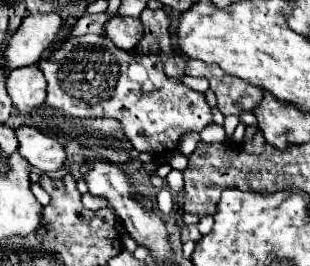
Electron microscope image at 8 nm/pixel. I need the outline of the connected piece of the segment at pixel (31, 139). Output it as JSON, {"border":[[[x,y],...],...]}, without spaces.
{"border":[[[22,126],[16,128],[16,136],[20,140],[18,152],[38,170],[42,172],[56,172],[64,166],[66,160],[66,150],[64,146],[56,140],[50,138],[36,128]]]}

